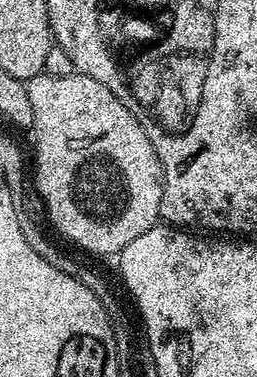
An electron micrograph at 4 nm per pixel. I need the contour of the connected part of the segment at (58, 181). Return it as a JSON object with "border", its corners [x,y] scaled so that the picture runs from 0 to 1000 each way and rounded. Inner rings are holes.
{"border":[[[307,191],[272,204],[218,204],[163,194],[105,210],[97,228],[117,263],[117,286],[132,286],[132,318],[117,353],[125,353],[125,408],[140,416],[140,504],[156,512],[175,552],[187,554],[187,578],[202,586],[206,605],[257,639],[284,642],[288,650],[315,653],[319,660],[346,663],[358,674],[463,676],[467,666],[490,658],[490,647],[514,645],[537,626],[553,626],[553,615],[568,615],[626,586],[623,544],[630,541],[638,459],[630,435],[615,424],[615,403],[599,403],[599,382],[584,382],[584,361],[568,361],[553,329],[494,292],[475,265],[459,265],[459,255],[444,255],[405,223],[358,204],[335,204]]]}

